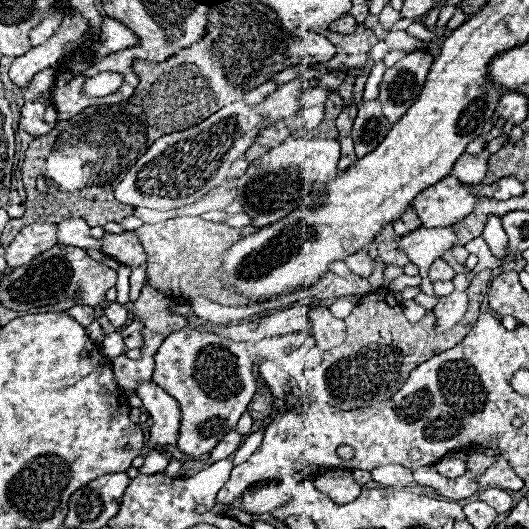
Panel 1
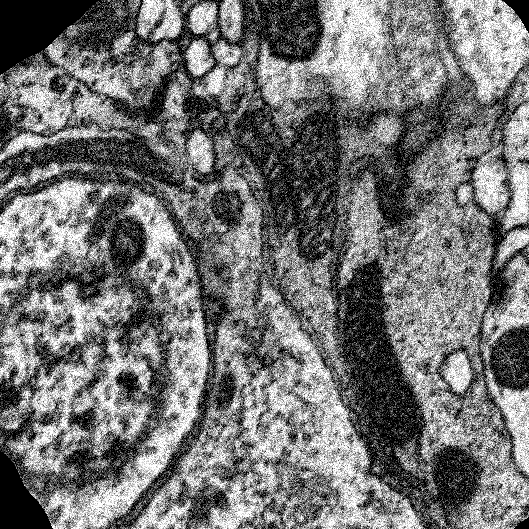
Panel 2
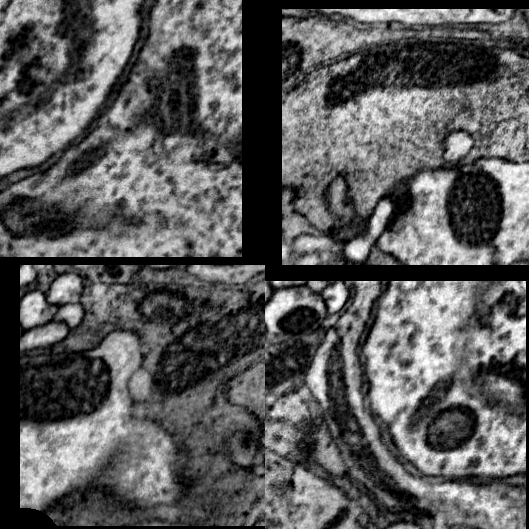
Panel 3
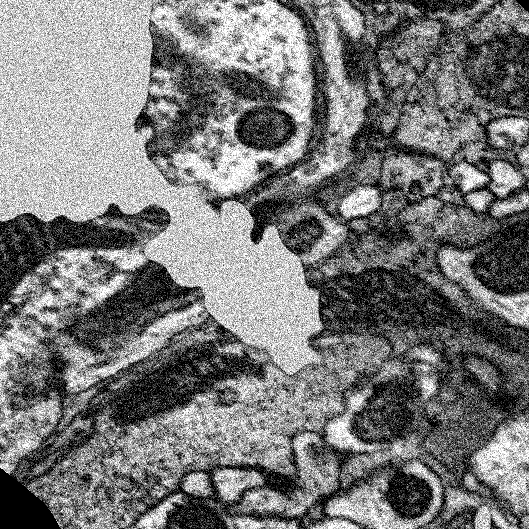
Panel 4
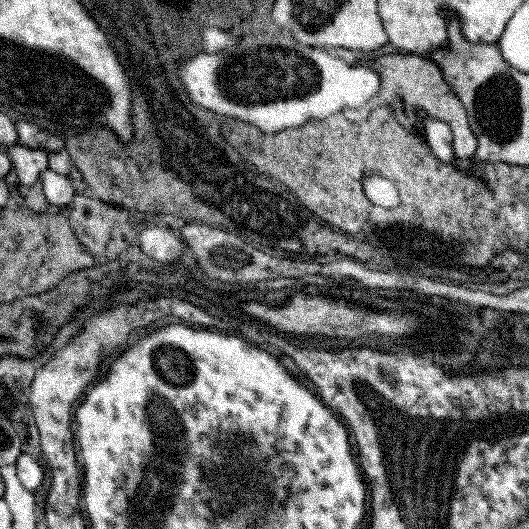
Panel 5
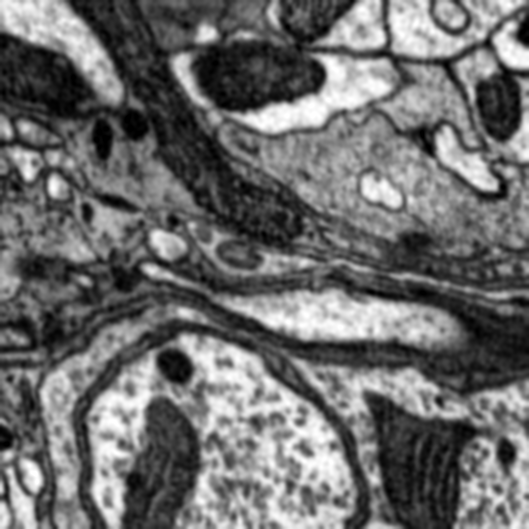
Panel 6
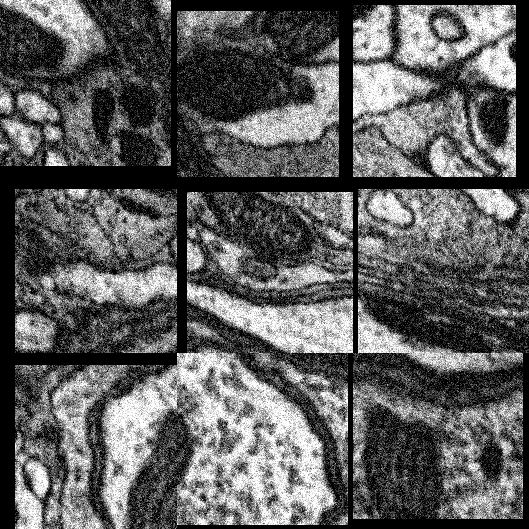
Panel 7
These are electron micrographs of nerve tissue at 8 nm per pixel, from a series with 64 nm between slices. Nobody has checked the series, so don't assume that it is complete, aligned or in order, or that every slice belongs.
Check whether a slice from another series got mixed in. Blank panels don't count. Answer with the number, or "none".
1

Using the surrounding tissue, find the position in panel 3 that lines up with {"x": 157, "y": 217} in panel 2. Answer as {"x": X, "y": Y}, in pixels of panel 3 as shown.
{"x": 437, "y": 466}

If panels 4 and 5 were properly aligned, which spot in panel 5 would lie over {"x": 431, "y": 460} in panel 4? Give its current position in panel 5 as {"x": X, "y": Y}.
{"x": 275, "y": 8}

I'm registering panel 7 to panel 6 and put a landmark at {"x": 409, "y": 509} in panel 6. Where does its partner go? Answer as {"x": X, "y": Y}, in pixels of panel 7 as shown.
{"x": 391, "y": 506}

